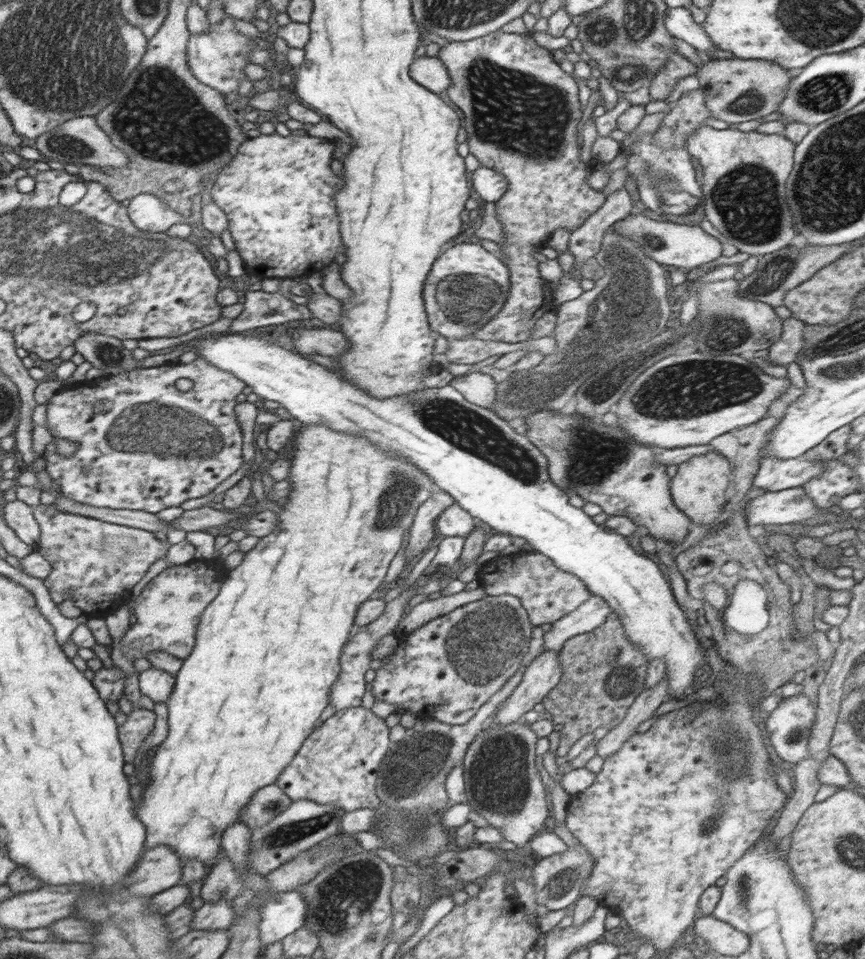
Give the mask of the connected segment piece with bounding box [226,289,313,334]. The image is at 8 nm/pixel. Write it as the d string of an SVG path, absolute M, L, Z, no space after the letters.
M246 291L244 309L226 333L243 334L247 330L260 327L282 325L290 321L312 319L313 314L306 305L296 304L280 291Z

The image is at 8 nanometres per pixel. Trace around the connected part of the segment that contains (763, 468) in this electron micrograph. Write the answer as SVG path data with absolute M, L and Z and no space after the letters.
M766 455L761 459L759 471L752 482L756 488L779 491L802 487L812 480L817 469L824 468L824 462L813 462L801 458L777 459Z

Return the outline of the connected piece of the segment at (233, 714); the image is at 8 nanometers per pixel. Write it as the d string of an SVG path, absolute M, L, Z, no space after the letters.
M306 424L306 428L295 435L294 454L291 458L289 478L293 489L280 501L284 510L276 516L278 525L272 534L258 541L254 549L245 554L241 564L228 572L228 580L223 583L220 595L203 613L191 655L183 660L183 666L175 676L175 685L165 703L168 708L168 735L157 746L150 771L148 784L142 792L139 817L147 829L146 852L157 846L172 846L186 863L192 858L200 860L207 869L223 855L223 832L232 824L241 821L243 809L260 789L275 784L280 773L292 762L303 742L315 729L316 720L329 704L329 692L340 675L340 658L344 645L356 629L354 617L362 602L375 597L376 591L384 587L384 577L391 561L404 542L405 531L413 524L417 508L431 497L433 492L442 491L424 470L420 470L408 460L394 460L388 454L378 452L369 438L336 432L325 424Z

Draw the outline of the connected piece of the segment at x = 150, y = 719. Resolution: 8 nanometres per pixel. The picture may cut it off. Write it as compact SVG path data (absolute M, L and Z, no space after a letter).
M134 707L130 715L127 716L126 722L120 725L120 738L123 741L123 750L128 762L132 763L142 740L152 732L154 720L156 720L154 712L142 707Z

